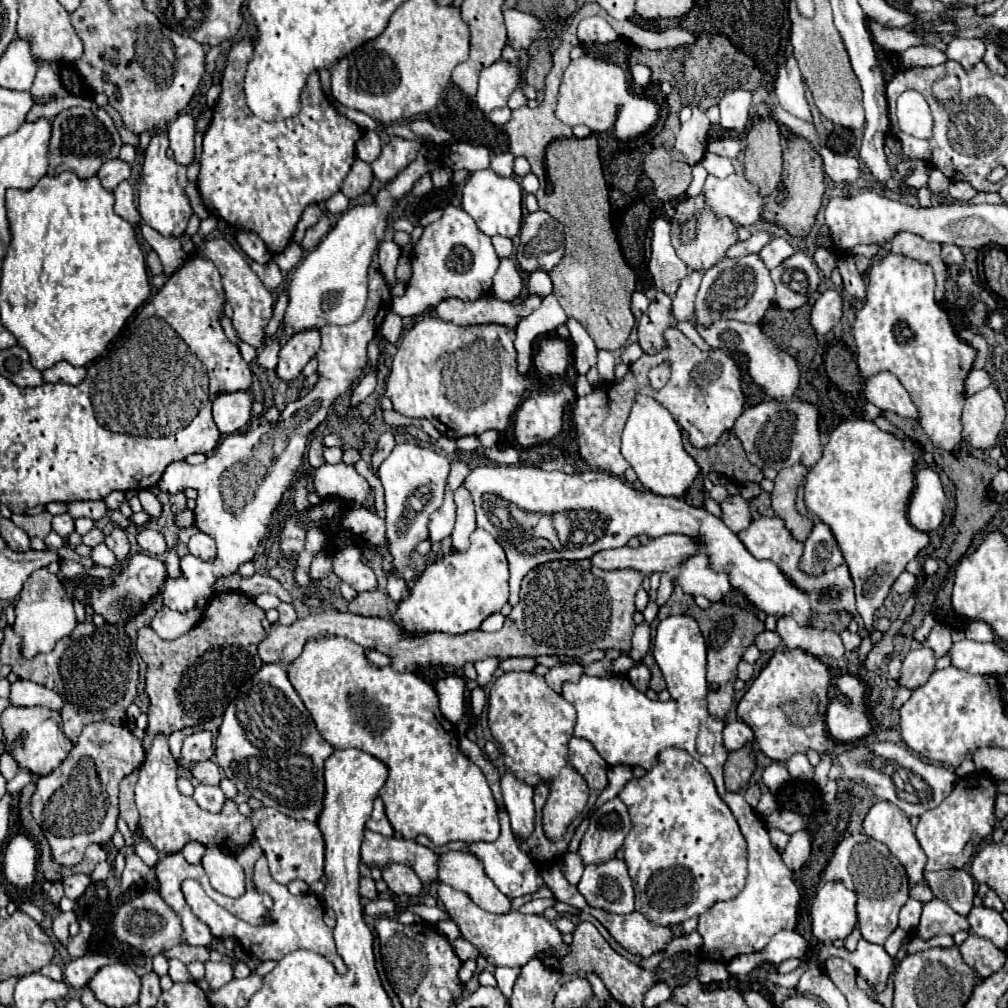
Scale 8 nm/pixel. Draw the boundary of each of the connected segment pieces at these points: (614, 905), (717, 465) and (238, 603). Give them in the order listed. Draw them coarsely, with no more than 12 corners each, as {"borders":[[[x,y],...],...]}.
{"borders":[[[618,857],[586,865],[578,891],[590,907],[634,911],[634,887]],[[731,431],[709,449],[684,449],[702,467],[738,485],[760,483],[762,471],[746,459]],[[218,593],[176,641],[138,631],[156,733],[224,715],[264,611]]]}

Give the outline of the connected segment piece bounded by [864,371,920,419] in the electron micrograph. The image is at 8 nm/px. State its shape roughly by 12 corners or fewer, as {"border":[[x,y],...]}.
{"border":[[888,371],[866,381],[866,401],[908,419],[920,413]]}

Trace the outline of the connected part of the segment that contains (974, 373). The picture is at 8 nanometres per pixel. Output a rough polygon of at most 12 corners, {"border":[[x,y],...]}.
{"border":[[972,369],[966,377],[966,395],[990,385],[984,369]]}

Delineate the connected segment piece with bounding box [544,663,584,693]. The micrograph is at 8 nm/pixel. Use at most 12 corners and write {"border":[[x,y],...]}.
{"border":[[556,665],[544,675],[548,687],[560,693],[562,683],[584,675],[580,665]]}

